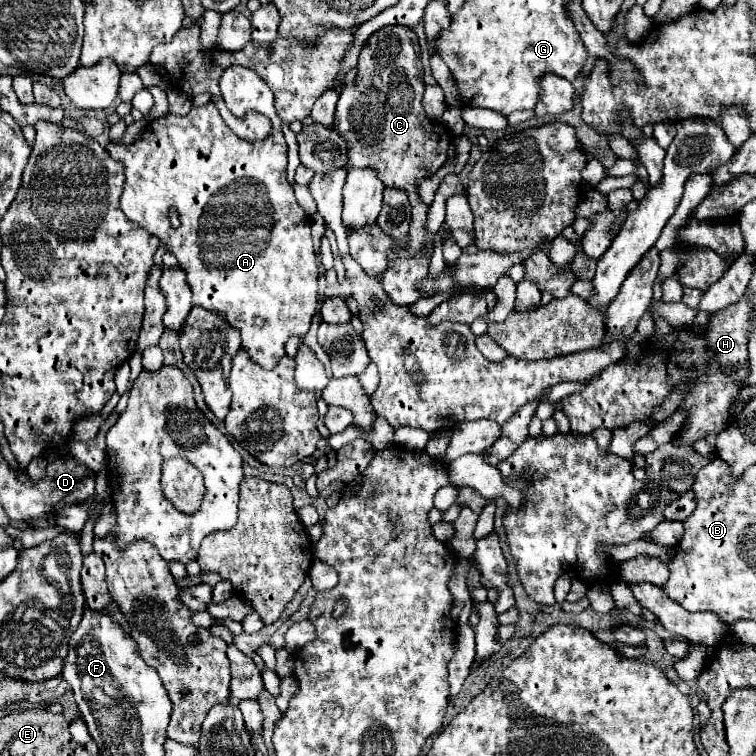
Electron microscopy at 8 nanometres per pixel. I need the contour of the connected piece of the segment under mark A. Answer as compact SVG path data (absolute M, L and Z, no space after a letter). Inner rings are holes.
M235 65L235 67L229 67L223 77L221 77L221 93L223 93L223 99L229 107L231 113L235 115L245 115L249 109L253 111L259 111L263 115L267 116L271 125L273 125L273 131L267 139L263 141L243 141L241 137L235 137L235 133L231 133L231 129L227 129L225 121L219 117L219 111L215 109L215 105L207 103L203 107L193 107L187 115L183 117L177 117L177 115L165 115L161 119L155 119L151 121L147 127L145 127L145 133L141 135L139 141L131 143L131 145L113 145L109 143L107 145L107 153L115 159L115 161L121 161L125 165L125 189L123 189L123 195L121 195L121 209L123 213L137 225L141 225L143 229L147 229L149 233L157 235L167 247L169 251L179 259L179 265L185 269L187 273L187 283L193 291L193 305L201 305L201 307L207 307L207 311L213 311L213 313L219 313L223 315L223 319L227 323L231 323L231 327L235 327L239 333L241 333L241 347L251 355L251 359L255 363L259 363L263 369L271 371L277 367L279 359L285 355L285 341L291 337L291 335L297 335L297 337L303 337L307 331L309 331L309 325L311 325L311 317L315 313L315 307L317 307L317 263L315 263L315 249L313 249L313 239L311 239L311 219L307 217L307 213L299 207L299 203L295 201L295 195L293 195L293 187L291 183L287 181L287 143L285 143L285 137L281 133L281 119L276 113L273 107L274 95L271 89L251 71L251 69L245 69L241 65ZM171 209L177 211L177 217L181 221L181 225L177 229L173 229L169 223L167 223L167 217L171 213Z

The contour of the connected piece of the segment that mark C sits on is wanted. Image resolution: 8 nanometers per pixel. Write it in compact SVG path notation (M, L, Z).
M383 27L381 31L373 33L371 39L365 43L361 57L359 57L359 75L353 83L345 83L339 93L337 101L337 113L333 121L333 129L341 133L341 137L347 141L347 167L369 167L375 169L377 177L383 181L385 187L393 187L399 191L405 191L411 207L413 207L413 227L409 229L407 243L393 251L389 255L389 261L393 259L411 259L417 257L419 253L427 251L433 253L435 249L435 233L429 233L425 227L429 205L425 205L419 199L419 181L427 179L437 173L439 167L447 161L447 149L451 143L451 133L447 131L445 125L435 125L427 115L421 105L423 91L425 91L425 81L423 81L423 63L421 63L421 49L417 43L417 35L409 27Z

